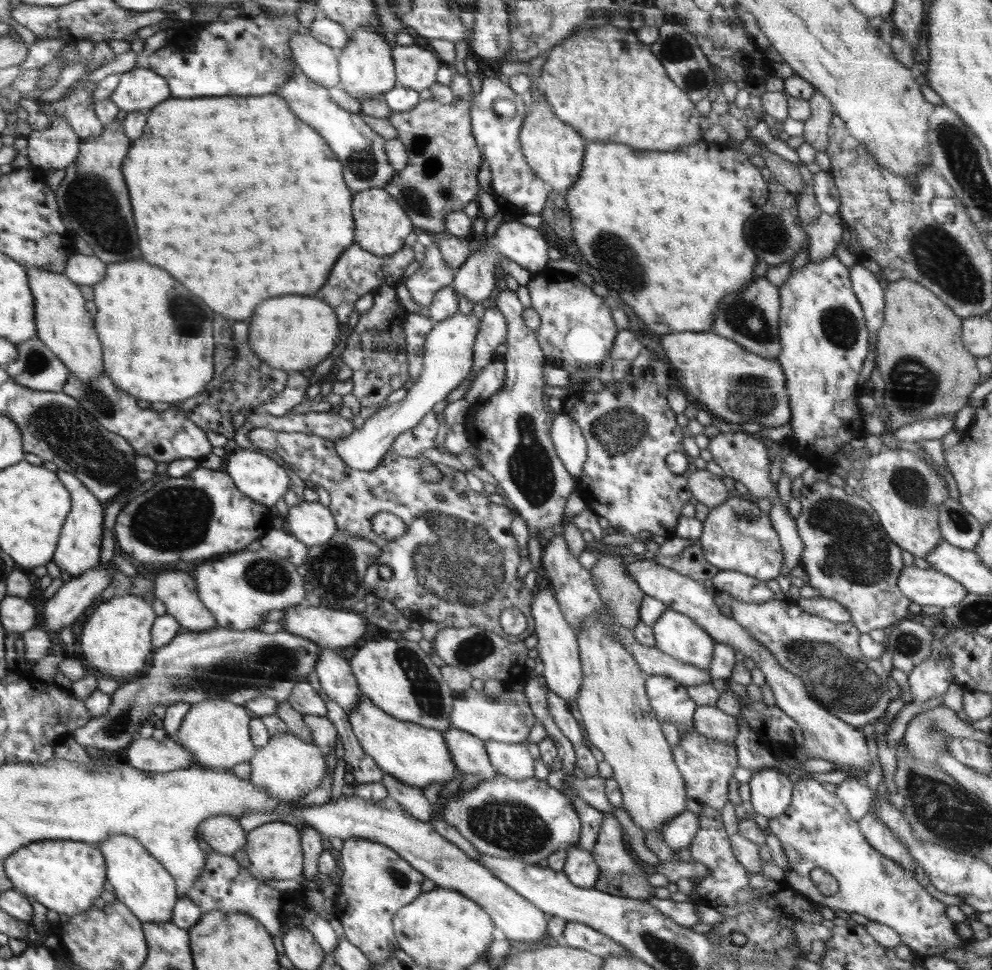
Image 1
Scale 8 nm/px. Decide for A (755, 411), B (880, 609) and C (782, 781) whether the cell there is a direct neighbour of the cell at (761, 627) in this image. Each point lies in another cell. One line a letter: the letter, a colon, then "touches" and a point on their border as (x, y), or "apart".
A: apart
B: touches (855, 627)
C: apart

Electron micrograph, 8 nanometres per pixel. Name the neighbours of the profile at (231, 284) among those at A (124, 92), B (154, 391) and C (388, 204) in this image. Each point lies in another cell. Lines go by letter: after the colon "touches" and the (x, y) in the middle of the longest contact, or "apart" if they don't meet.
A: touches (159, 103)
B: touches (178, 280)
C: touches (355, 228)

